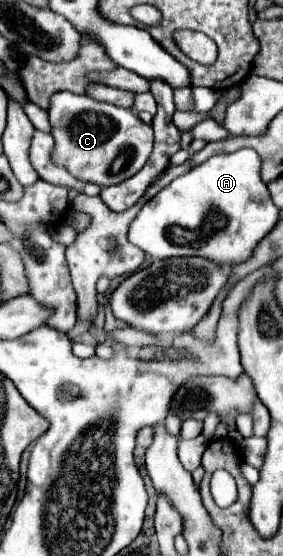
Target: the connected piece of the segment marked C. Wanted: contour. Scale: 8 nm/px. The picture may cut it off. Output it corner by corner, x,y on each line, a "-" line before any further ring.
60,91
50,99
48,117
54,137
52,161
84,183
96,183
100,187
122,183
138,173
152,153
152,127
140,121
132,109
100,103
88,95

